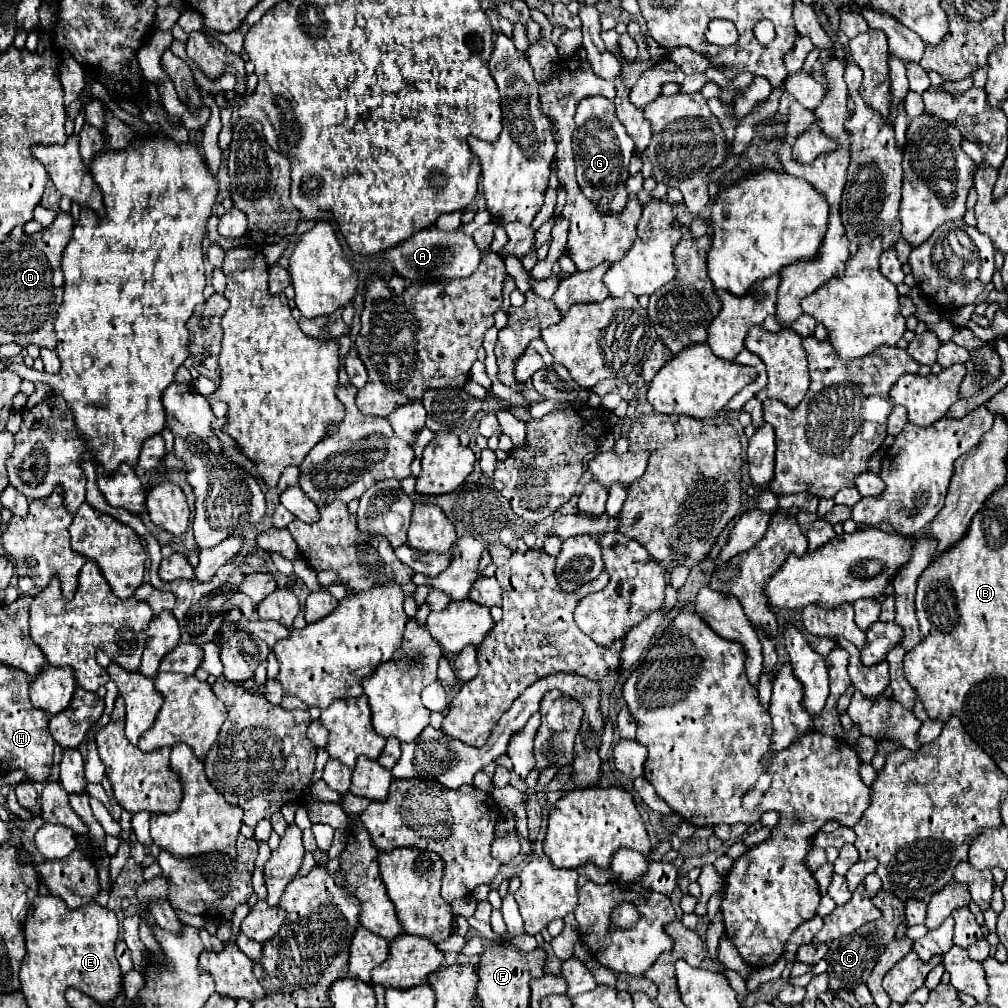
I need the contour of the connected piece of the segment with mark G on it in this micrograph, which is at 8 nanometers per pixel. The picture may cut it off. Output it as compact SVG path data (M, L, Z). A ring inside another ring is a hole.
M602 95L584 97L576 109L576 135L574 135L574 153L576 153L576 177L580 189L586 197L600 203L604 209L622 209L626 203L628 193L624 191L624 181L628 177L628 163L632 157L634 143L628 139L626 129L620 125L614 103ZM588 133L594 135L598 141L588 143Z

